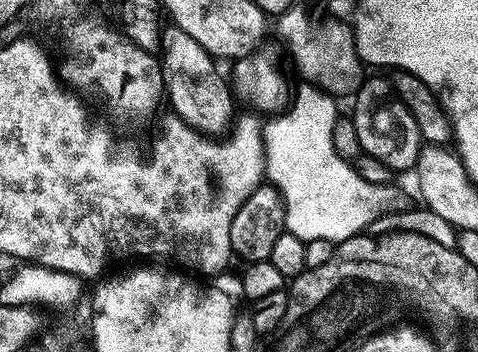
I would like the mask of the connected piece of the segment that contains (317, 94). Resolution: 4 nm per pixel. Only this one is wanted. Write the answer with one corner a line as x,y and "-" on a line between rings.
314,82
300,83
286,110
262,124
265,175
282,195
285,207
291,208
291,226
285,229
286,234
304,241
324,239
342,245
374,219
408,210
409,203
395,185
365,181
339,156
331,136
336,100

